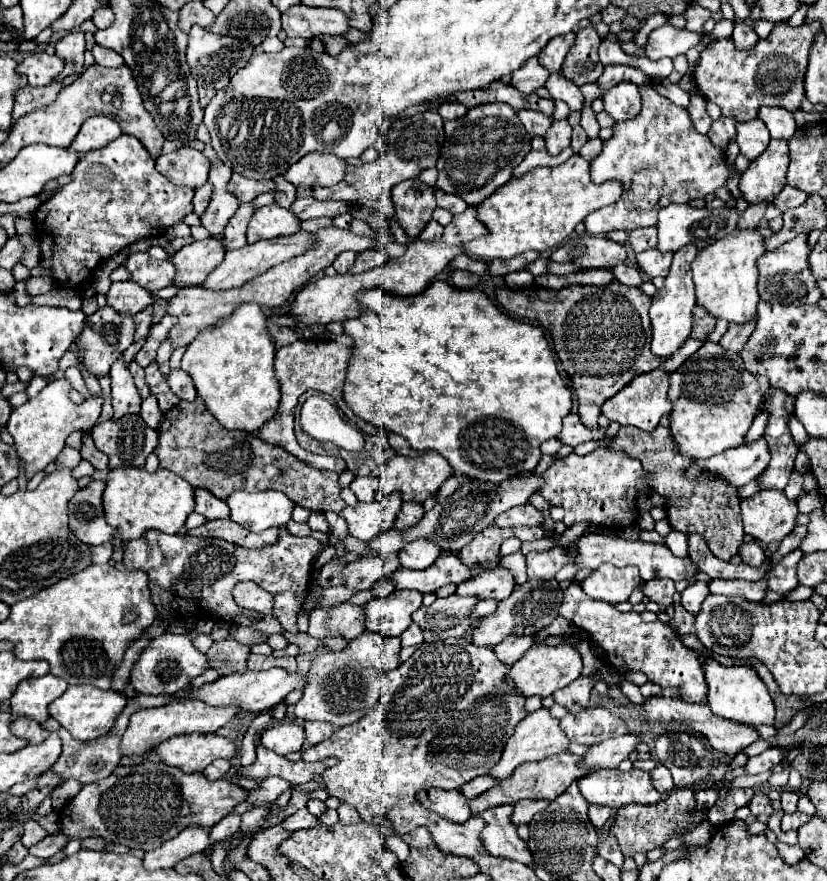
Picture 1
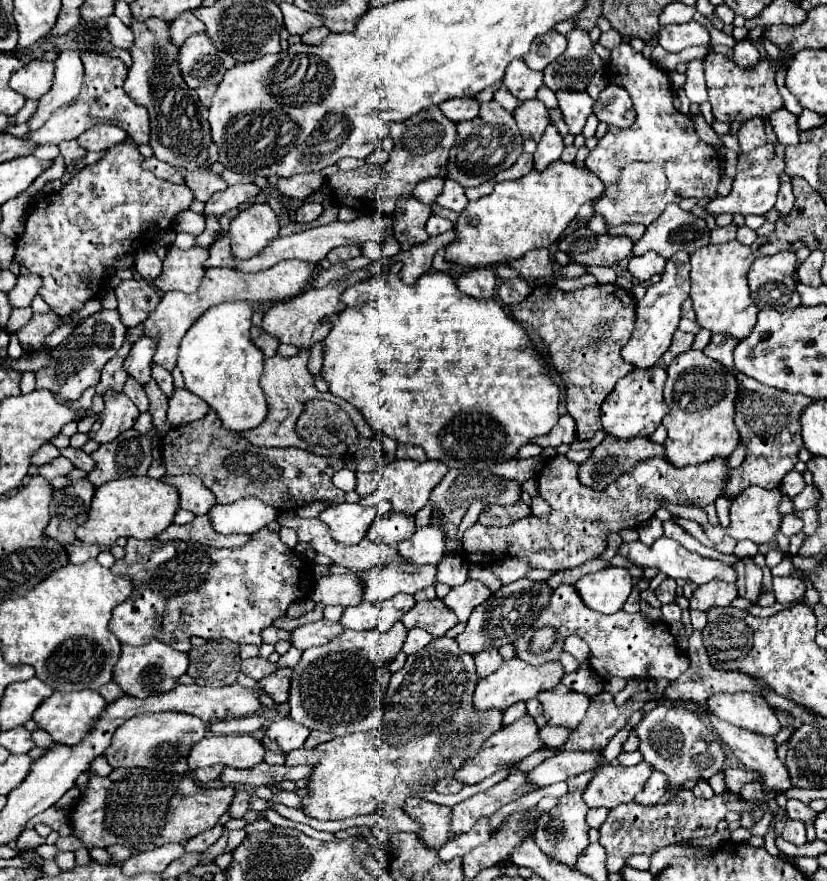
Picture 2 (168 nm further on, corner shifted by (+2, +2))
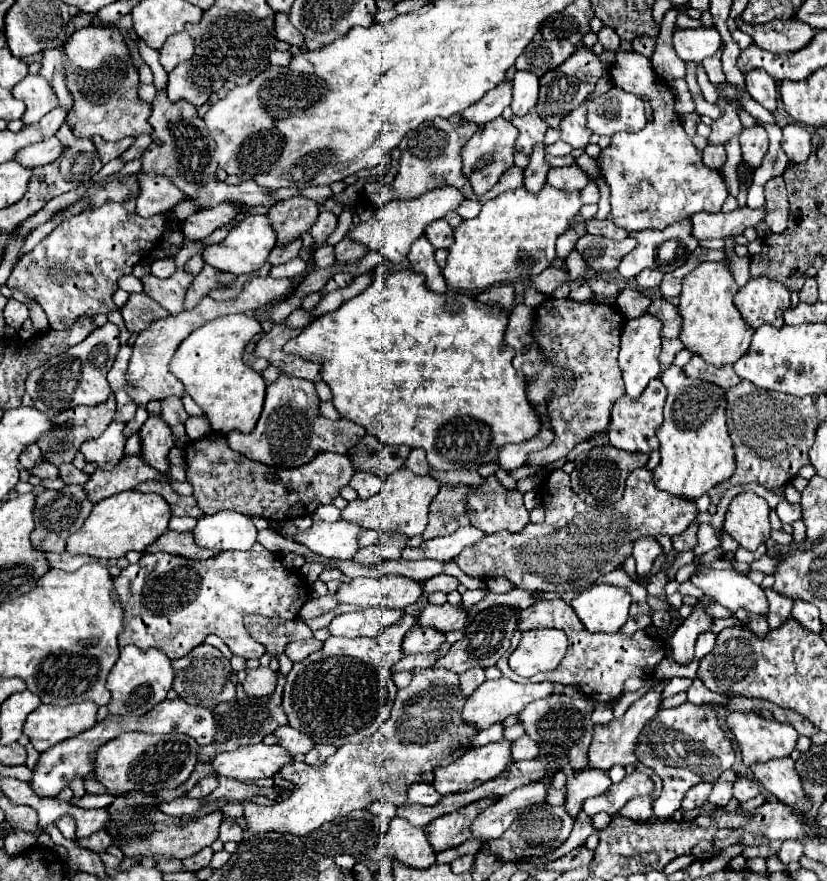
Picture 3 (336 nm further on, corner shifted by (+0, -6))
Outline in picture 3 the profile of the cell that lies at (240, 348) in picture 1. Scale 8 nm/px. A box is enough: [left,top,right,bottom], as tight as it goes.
[170,314,266,434]

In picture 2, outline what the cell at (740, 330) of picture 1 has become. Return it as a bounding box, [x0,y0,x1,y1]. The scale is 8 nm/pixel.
[702,336,736,370]

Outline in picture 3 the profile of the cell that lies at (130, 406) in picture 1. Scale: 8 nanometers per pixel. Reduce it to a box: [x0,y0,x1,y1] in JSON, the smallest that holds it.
[80,422,126,468]

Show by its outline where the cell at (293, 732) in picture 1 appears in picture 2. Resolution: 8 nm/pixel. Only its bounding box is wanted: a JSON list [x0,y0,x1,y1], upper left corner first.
[266,718,310,752]

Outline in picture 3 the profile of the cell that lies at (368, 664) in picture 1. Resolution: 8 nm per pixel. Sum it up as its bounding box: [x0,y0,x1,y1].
[282,614,416,744]

